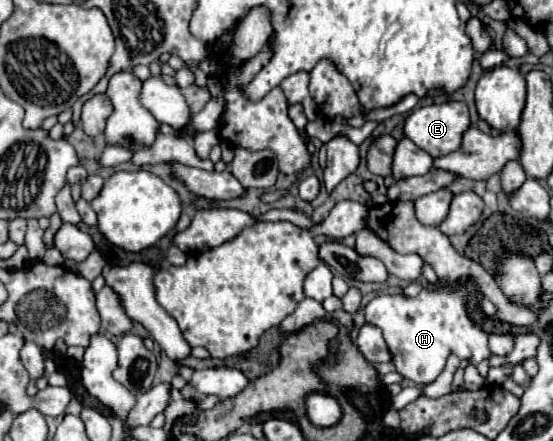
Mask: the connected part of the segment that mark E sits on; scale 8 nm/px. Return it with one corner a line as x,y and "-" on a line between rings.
442,102
442,104
428,104
422,108
416,108
406,124
404,124
404,136
410,138
416,146
426,150
432,158
442,158
450,152
460,150
462,146
462,134
470,128
470,112
464,102

